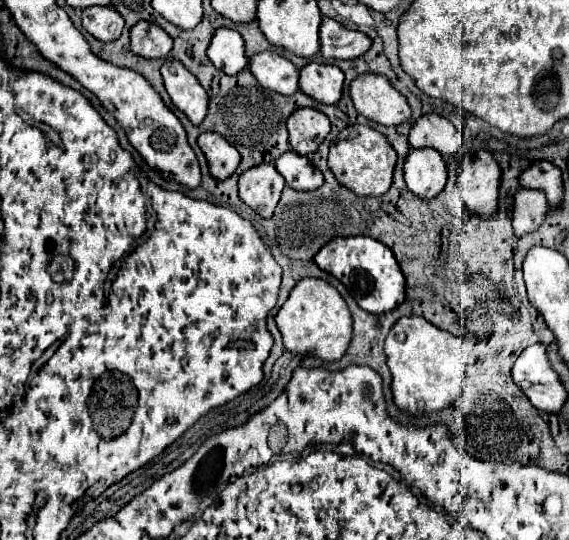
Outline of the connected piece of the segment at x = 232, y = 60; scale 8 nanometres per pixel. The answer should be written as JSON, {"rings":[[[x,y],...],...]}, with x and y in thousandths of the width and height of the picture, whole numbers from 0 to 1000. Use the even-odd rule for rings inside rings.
{"rings":[[[383,52],[376,56],[366,93],[366,107],[373,119],[390,130],[394,137],[418,137],[432,126],[432,100],[429,100],[429,74],[408,52]]]}

